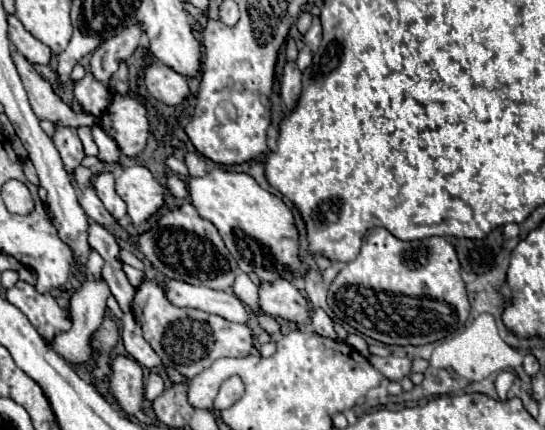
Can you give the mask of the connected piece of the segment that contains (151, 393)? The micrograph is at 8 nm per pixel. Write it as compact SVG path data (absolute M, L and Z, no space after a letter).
M150 371L148 383L146 383L146 399L154 401L162 391L164 391L164 377L156 371Z

